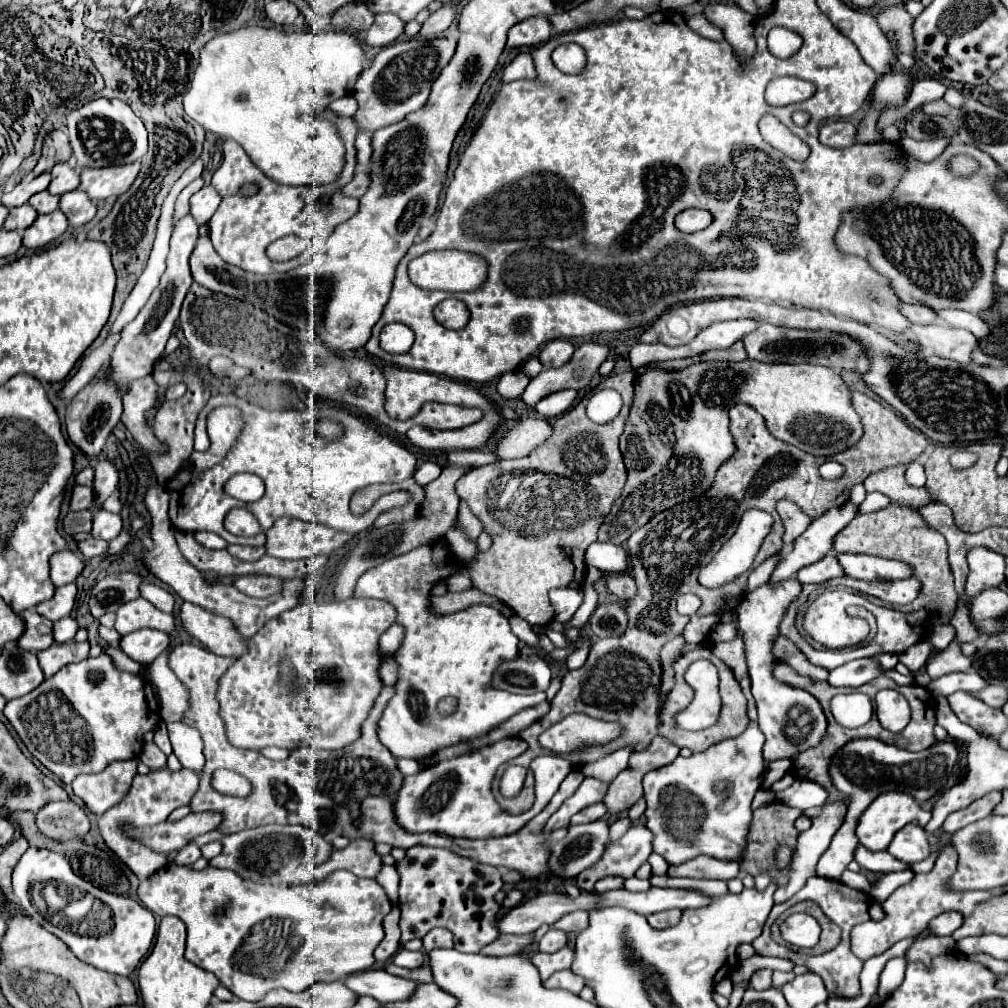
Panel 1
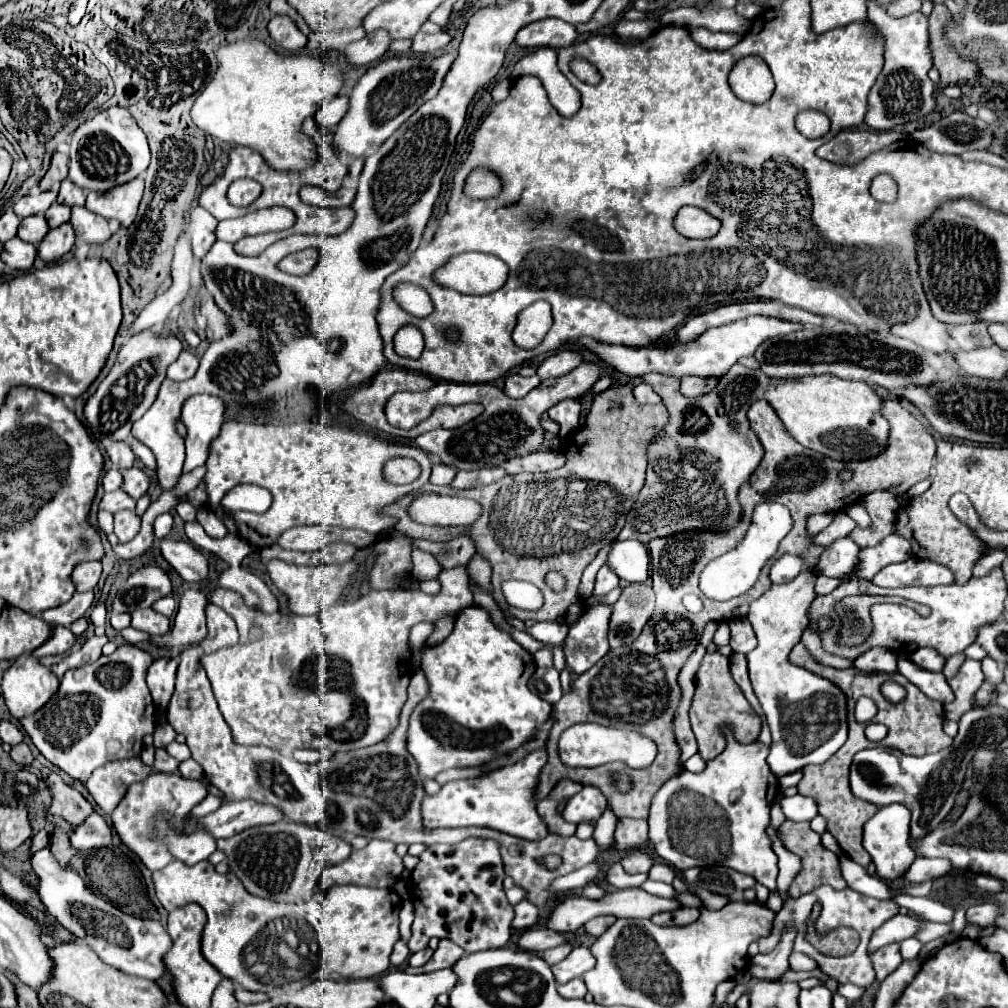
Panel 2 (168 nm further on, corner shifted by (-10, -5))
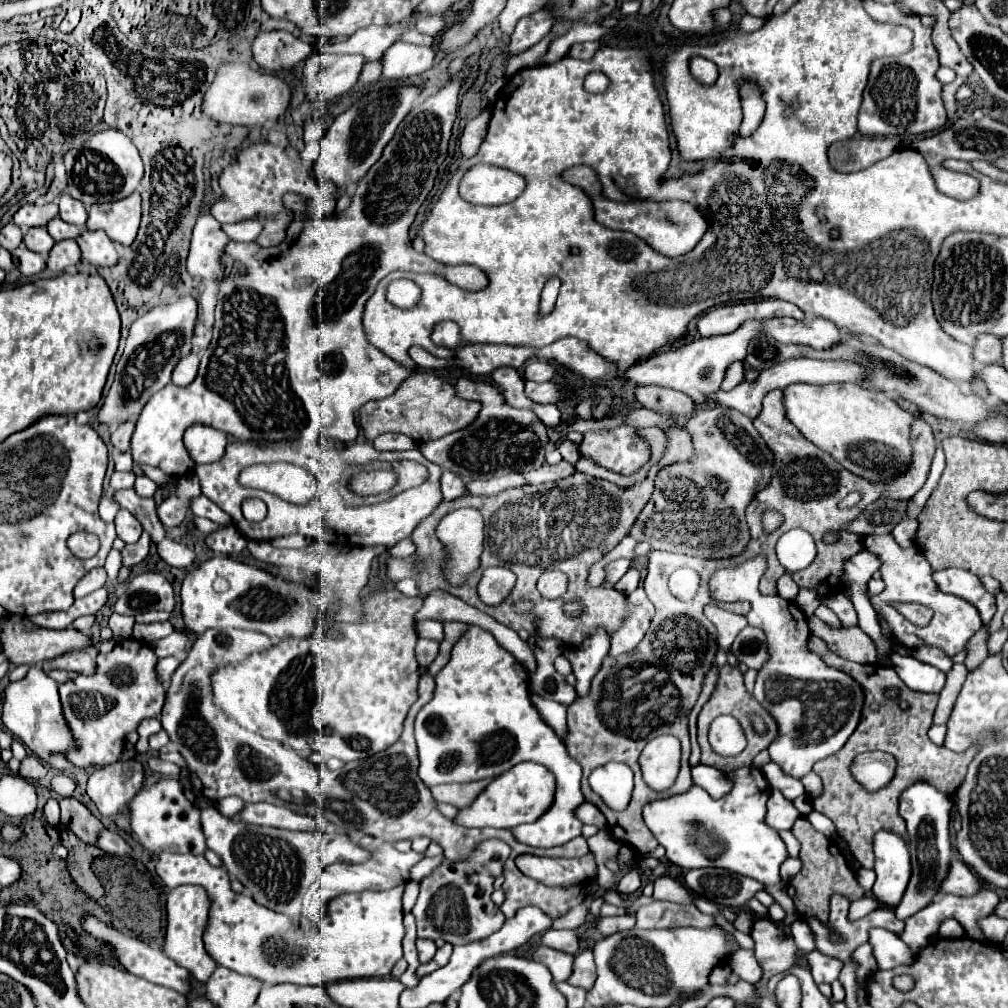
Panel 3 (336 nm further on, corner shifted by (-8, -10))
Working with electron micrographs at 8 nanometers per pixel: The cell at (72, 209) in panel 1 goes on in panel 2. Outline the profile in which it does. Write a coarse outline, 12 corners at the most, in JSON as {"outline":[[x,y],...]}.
{"outline":[[73,207],[71,225],[85,243],[111,237],[107,219],[87,207]]}

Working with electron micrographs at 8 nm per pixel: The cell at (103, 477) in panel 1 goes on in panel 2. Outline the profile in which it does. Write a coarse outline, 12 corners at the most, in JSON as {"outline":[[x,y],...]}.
{"outline":[[119,441],[107,445],[111,463],[119,469],[133,467],[129,443]]}

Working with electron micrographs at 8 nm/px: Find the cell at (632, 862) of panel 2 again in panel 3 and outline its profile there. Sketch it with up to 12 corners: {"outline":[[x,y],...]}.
{"outline":[[625,872],[617,884],[617,892],[633,894],[641,888],[641,874]]}

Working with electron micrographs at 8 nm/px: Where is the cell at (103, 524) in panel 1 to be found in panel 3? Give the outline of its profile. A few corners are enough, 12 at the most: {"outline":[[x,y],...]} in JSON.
{"outline":[[129,510],[115,516],[117,536],[127,544],[137,542],[141,522]]}

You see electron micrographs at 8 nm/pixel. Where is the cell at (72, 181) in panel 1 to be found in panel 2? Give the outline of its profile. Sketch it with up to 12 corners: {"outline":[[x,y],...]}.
{"outline":[[71,179],[61,181],[59,203],[85,205],[85,191]]}

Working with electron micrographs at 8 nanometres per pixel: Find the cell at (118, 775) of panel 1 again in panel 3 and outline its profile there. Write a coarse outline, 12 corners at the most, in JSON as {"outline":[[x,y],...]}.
{"outline":[[137,760],[97,768],[87,794],[113,818],[143,786]]}

